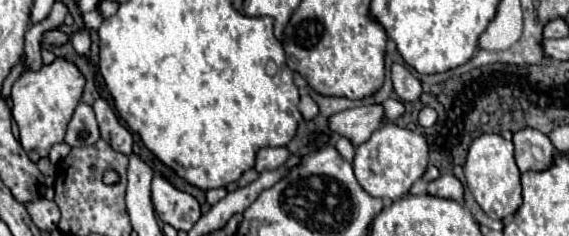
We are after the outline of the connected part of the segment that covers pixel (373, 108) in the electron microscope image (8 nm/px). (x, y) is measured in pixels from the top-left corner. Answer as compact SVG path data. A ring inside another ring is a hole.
M363 105L331 115L327 119L327 125L329 131L349 139L353 147L357 147L359 143L365 143L375 129L381 127L381 121L383 121L381 105Z

